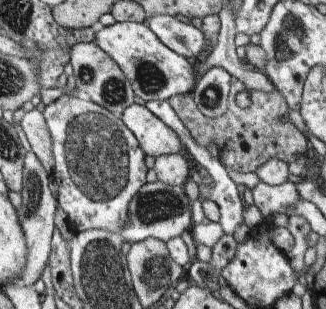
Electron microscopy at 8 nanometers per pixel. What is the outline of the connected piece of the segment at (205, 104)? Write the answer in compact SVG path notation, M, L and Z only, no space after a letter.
M221 67L204 72L191 95L197 108L209 118L219 119L227 112L232 76Z

